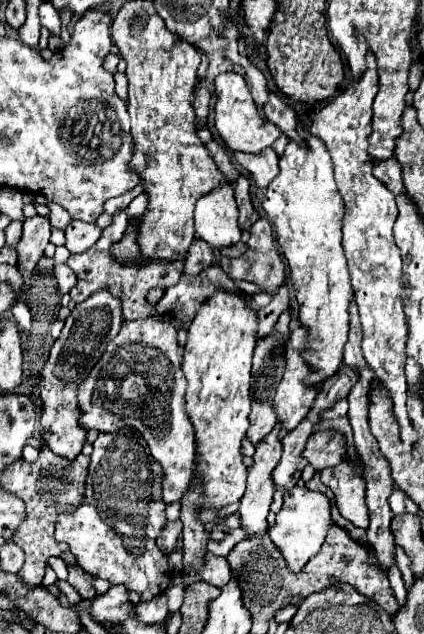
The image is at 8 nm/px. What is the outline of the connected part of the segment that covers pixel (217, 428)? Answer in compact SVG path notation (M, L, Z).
M220 288L200 304L188 328L182 370L188 380L186 412L196 430L196 460L200 462L206 488L200 508L206 504L224 508L244 496L248 468L242 462L242 440L250 424L250 368L258 340L258 324L260 318L250 306L250 296Z

